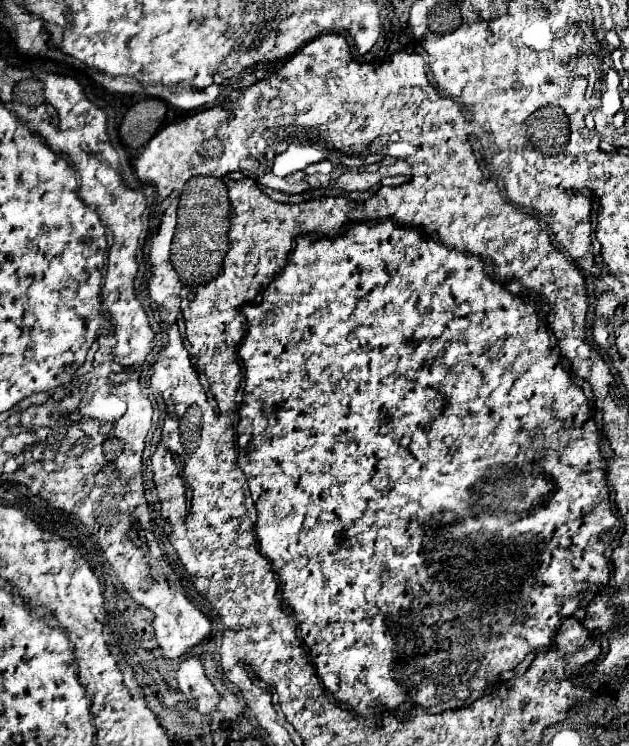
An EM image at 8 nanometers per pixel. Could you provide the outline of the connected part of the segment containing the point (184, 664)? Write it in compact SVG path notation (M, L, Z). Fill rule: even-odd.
M186 656L178 664L178 688L186 696L190 708L196 712L212 712L220 700L220 694L206 678L198 656Z

